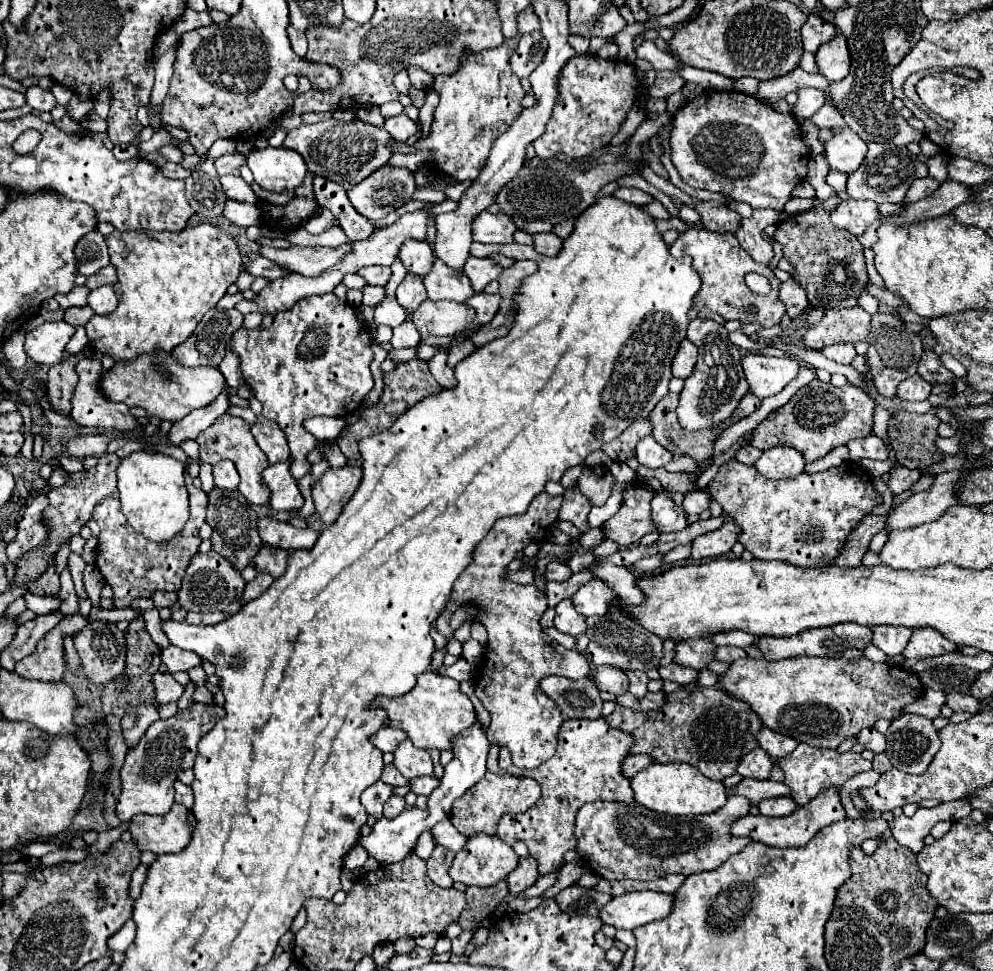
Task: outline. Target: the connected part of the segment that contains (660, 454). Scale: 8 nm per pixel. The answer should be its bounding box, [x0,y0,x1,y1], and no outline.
[635,436,673,468]

